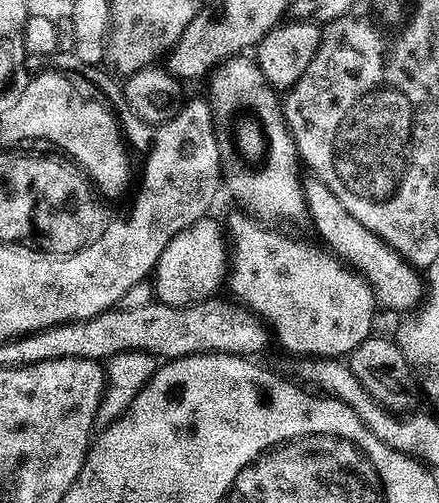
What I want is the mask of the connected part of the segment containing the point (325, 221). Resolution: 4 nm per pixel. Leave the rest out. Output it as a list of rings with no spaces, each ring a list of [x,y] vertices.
[[[306,178],[304,189],[308,218],[310,220],[313,218],[318,233],[330,243],[328,246],[330,248],[337,247],[333,248],[336,254],[346,260],[355,258],[357,251],[361,251],[361,263],[365,266],[363,268],[364,274],[383,292],[384,302],[386,299],[397,311],[411,306],[413,303],[412,291],[417,287],[418,272],[410,267],[400,255],[387,247],[378,235],[371,234],[367,228],[359,225],[359,221],[355,221],[355,217],[351,217],[347,213],[347,209],[343,209],[339,197],[335,197],[335,193],[331,193],[331,189],[327,189],[327,185],[323,185],[320,179]]]

